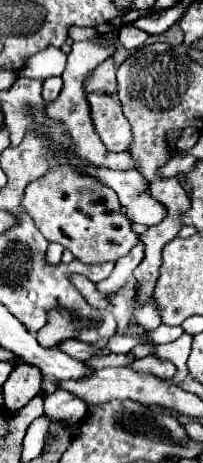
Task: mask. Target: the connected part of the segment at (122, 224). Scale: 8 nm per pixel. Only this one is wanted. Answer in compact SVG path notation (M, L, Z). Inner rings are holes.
M69 167L47 171L29 183L21 203L47 241L63 245L83 263L115 261L127 255L139 241L139 235L131 231L131 223L119 213L119 199L113 189L95 179L81 177Z

